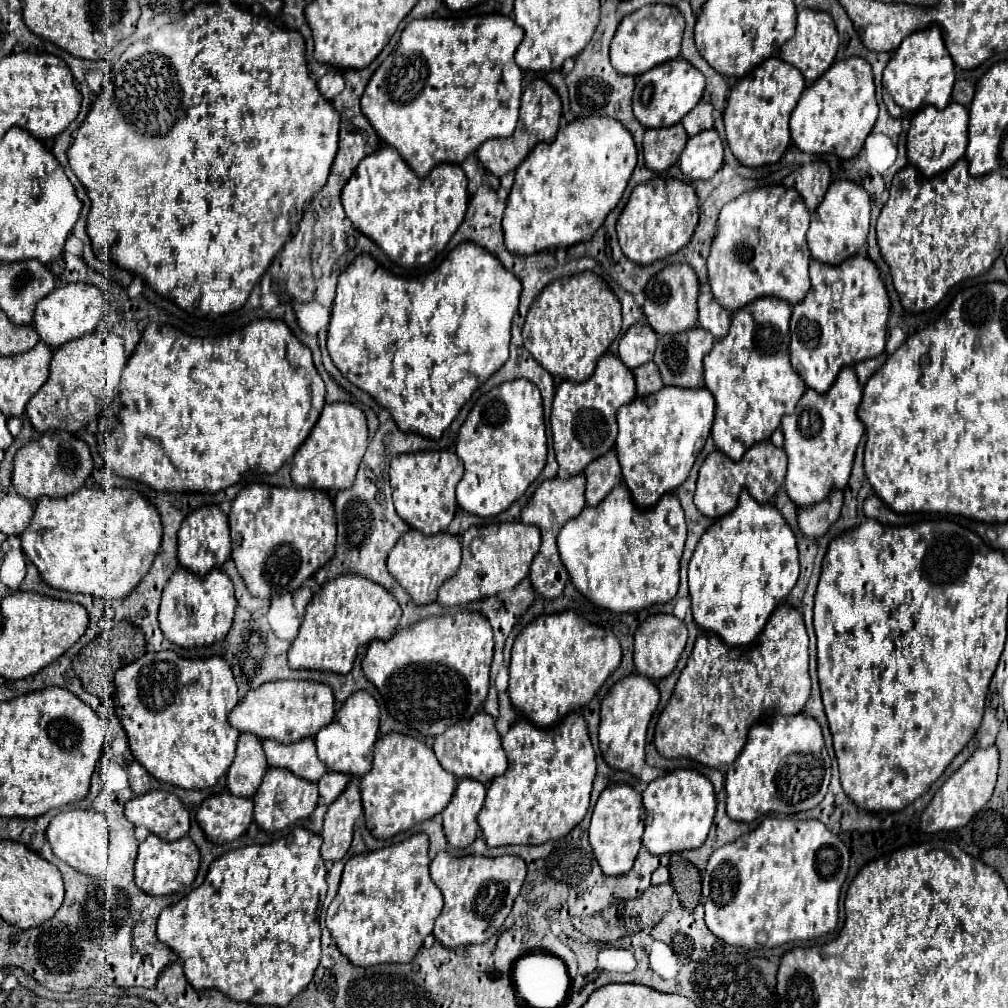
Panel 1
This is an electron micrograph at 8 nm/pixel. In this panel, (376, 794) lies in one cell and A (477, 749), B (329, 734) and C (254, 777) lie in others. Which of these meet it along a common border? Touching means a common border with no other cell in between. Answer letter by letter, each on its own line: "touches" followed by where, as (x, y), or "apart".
A: touches (441, 764)
B: touches (372, 758)
C: apart

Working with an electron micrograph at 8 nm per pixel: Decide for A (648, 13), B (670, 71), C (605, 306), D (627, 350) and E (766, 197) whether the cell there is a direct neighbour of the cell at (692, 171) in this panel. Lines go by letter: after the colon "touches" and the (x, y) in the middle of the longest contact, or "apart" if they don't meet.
A: apart
B: apart
C: apart
D: apart
E: apart

